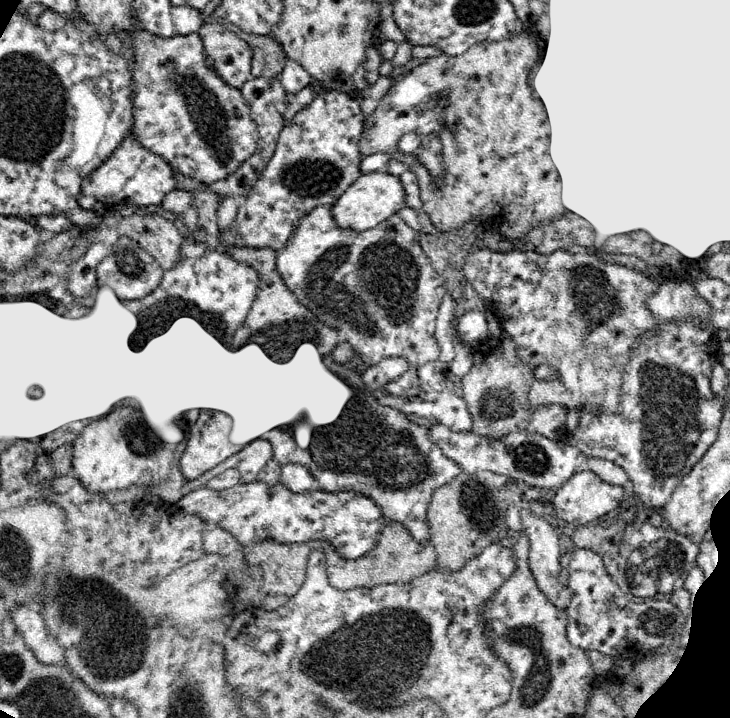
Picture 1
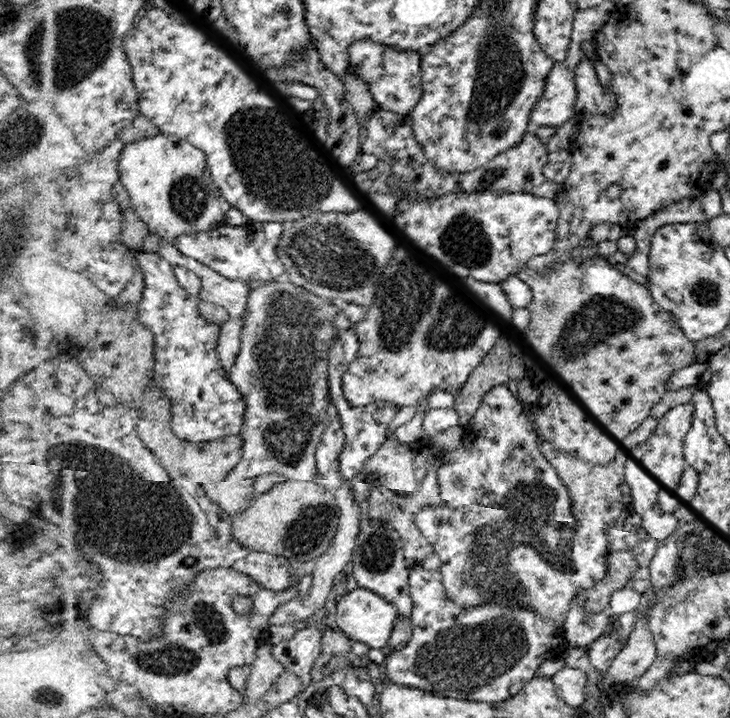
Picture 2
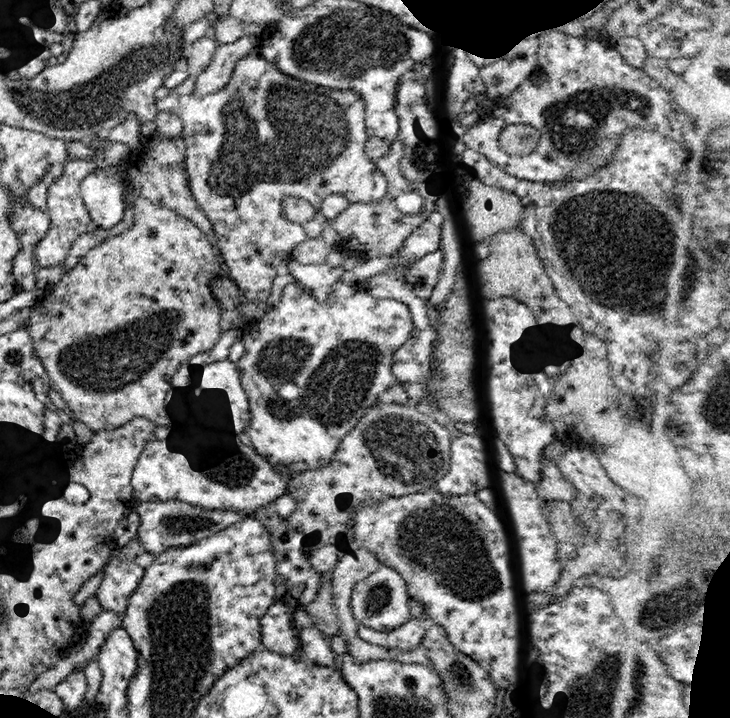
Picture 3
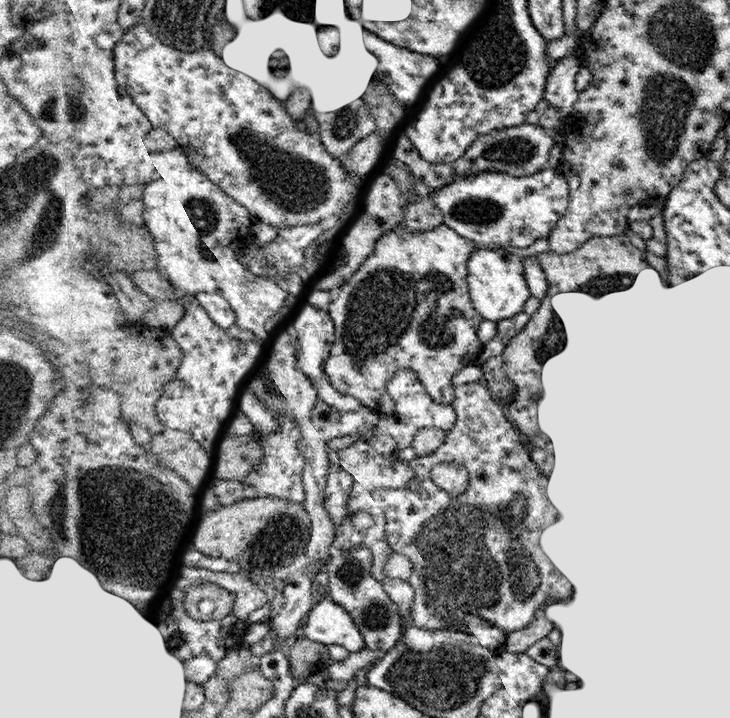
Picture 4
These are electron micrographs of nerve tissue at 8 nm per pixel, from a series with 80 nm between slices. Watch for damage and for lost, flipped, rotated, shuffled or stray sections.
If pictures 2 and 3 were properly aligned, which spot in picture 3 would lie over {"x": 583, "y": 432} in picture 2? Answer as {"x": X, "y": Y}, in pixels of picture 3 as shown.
{"x": 165, "y": 241}

